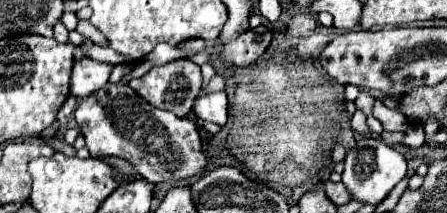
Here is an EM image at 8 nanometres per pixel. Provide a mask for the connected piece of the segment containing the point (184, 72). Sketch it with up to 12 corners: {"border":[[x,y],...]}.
{"border":[[175,60],[133,78],[151,106],[185,118],[203,76],[191,60]]}

